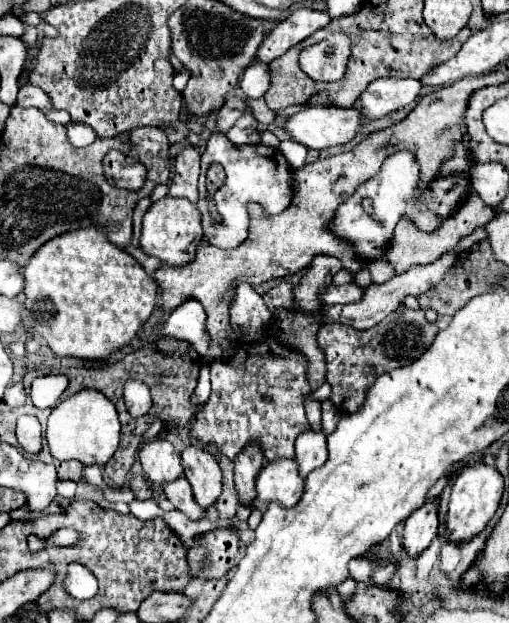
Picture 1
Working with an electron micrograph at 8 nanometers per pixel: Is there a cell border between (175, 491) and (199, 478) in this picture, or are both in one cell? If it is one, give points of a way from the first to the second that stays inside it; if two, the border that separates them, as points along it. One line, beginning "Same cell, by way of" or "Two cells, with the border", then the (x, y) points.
Two cells, with the border (183, 476), (186, 476), (186, 479), (188, 479), (189, 484), (192, 486), (192, 491), (194, 497), (196, 498), (196, 501), (204, 509), (208, 510)

